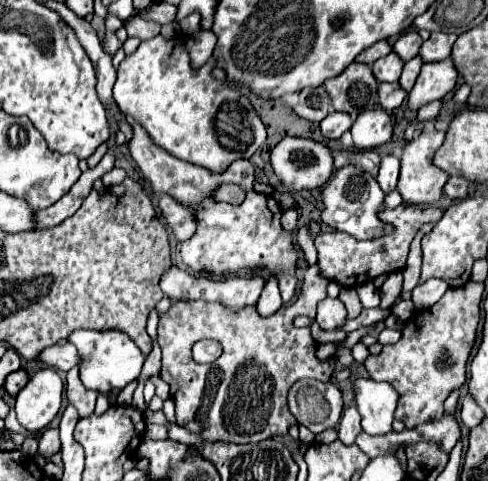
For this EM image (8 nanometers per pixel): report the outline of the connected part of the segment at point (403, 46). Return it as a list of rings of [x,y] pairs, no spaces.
[[[407,31],[407,33],[403,33],[403,35],[397,39],[397,43],[393,45],[393,51],[395,51],[403,61],[409,61],[411,57],[417,57],[417,55],[419,55],[421,43],[423,43],[423,39],[419,37],[417,31]]]

